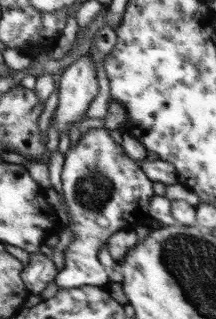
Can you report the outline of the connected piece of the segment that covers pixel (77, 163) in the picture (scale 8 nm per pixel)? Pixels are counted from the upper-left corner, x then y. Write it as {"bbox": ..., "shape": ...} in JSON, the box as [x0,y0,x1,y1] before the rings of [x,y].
{"bbox":[55,127,155,289],"shape":[[[100,127],[89,129],[75,146],[70,147],[64,157],[61,179],[64,198],[69,206],[68,226],[74,238],[64,253],[65,265],[55,281],[59,289],[85,285],[106,287],[110,280],[105,266],[97,258],[99,249],[108,245],[115,231],[123,230],[127,225],[149,227],[149,204],[155,195],[152,181],[145,177],[144,169],[123,153],[123,147],[109,137],[105,128]]]}

